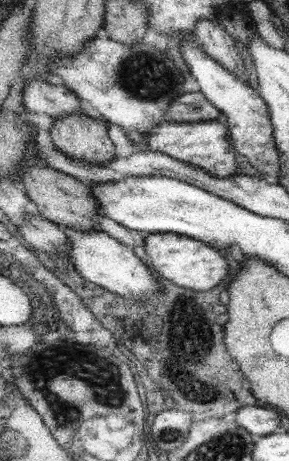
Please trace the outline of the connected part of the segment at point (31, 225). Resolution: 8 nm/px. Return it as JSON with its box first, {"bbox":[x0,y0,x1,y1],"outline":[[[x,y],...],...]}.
{"bbox":[17,212,71,254],"outline":[[[39,212],[21,222],[17,230],[35,250],[50,254],[67,253],[71,248],[71,240],[62,225],[45,218]]]}

